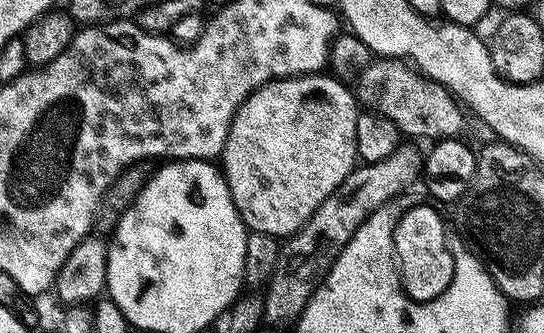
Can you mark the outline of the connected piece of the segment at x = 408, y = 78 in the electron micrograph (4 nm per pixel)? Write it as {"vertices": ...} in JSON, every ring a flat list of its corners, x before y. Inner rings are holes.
{"vertices":[[374,59,356,85,355,95,362,109,395,122,402,137,414,136,417,140,440,142,466,135,464,133,466,113,453,93,448,92,443,85,435,83,434,80,426,79,406,61]]}

